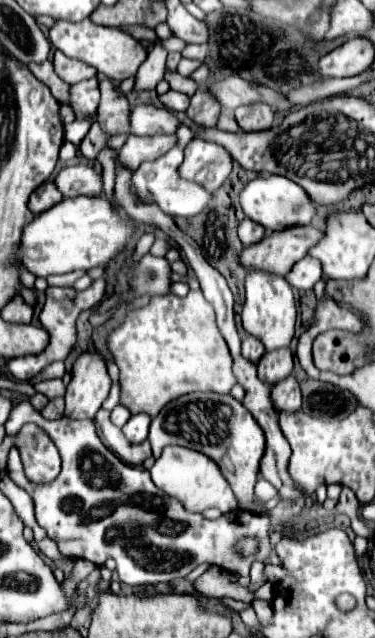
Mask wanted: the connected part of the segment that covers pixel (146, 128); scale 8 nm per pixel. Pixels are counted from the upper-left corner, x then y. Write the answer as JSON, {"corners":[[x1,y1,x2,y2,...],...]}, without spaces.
{"corners":[[136,106,130,114,130,134,156,136,156,134,176,134,180,120,168,108,156,106]]}

